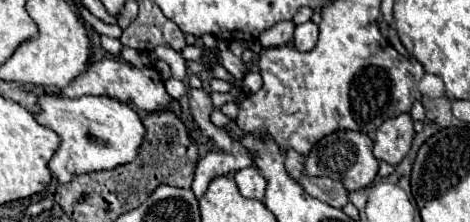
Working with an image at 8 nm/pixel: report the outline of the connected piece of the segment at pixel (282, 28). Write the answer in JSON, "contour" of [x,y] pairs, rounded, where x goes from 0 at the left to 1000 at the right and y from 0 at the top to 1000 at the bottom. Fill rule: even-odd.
{"contour":[[[598,95],[581,113],[572,140],[551,158],[551,194],[560,212],[589,212],[589,203],[611,203],[623,176],[628,104],[623,95]]]}

